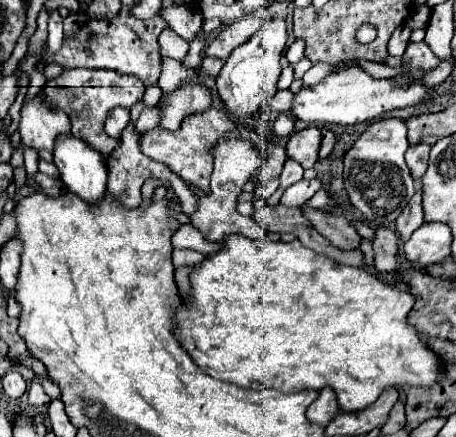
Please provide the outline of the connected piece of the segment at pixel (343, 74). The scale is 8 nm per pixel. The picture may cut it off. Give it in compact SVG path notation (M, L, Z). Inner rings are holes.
M353 66L349 70L341 70L337 74L329 74L315 86L303 86L289 110L289 114L303 122L329 122L329 124L359 124L365 120L373 120L381 116L383 112L415 106L421 100L429 96L431 88L425 88L423 84L411 84L407 86L393 86L391 80L373 80L367 72L363 72L359 66Z

